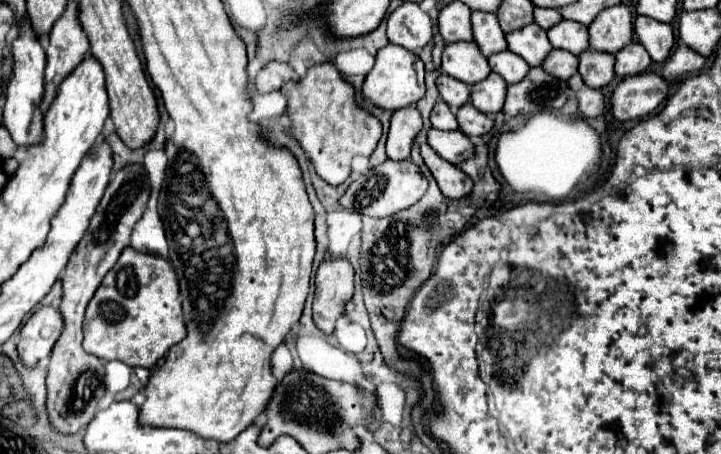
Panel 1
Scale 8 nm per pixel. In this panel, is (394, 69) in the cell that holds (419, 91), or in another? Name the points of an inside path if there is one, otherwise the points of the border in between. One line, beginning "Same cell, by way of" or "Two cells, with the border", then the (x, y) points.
Same cell, by way of (406, 83)

